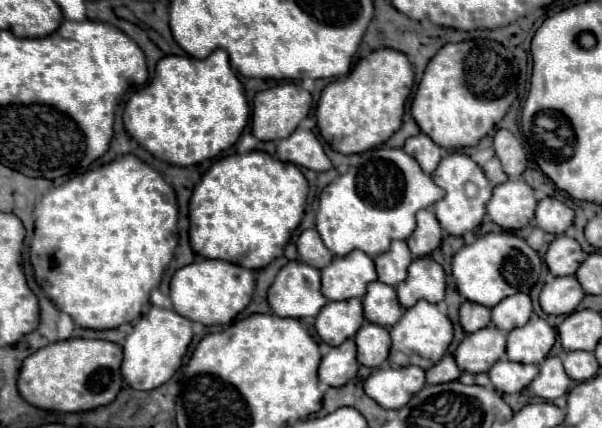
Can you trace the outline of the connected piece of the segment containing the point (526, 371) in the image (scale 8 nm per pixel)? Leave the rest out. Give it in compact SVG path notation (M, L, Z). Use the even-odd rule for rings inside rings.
M499 360L491 370L489 378L493 386L503 394L515 394L527 388L537 376L537 366L533 364L517 364L511 360Z

